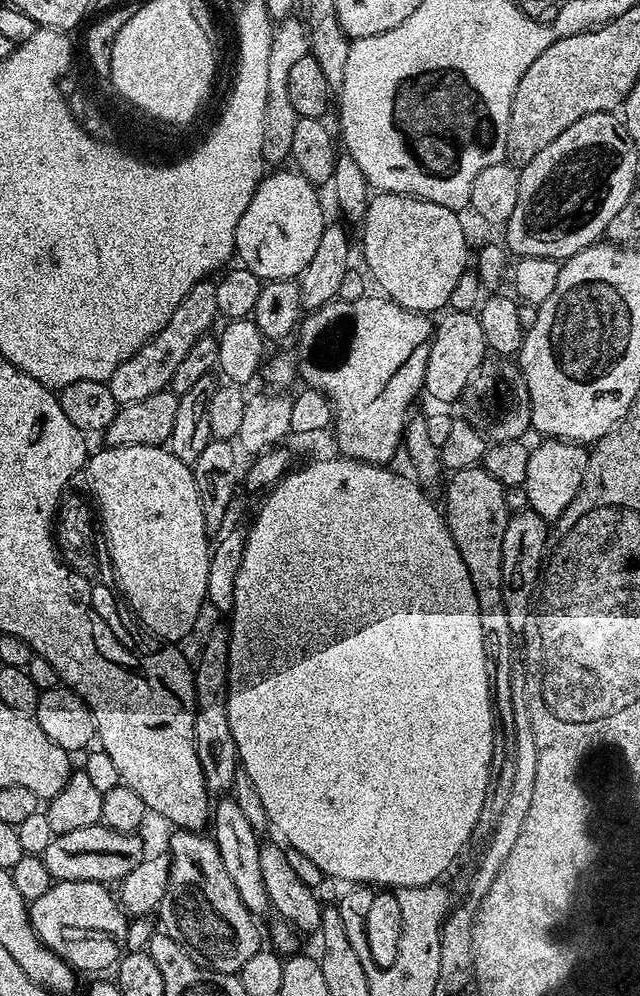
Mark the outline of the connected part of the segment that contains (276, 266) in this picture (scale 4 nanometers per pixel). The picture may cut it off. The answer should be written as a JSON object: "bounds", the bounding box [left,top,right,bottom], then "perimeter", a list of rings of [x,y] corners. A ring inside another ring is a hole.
{"bounds":[235,170,326,282],"perimeter":[[[272,170],[272,173],[269,171],[261,179],[246,214],[242,216],[236,227],[235,255],[238,260],[240,256],[239,263],[248,268],[262,282],[291,280],[299,277],[310,262],[310,258],[314,258],[320,243],[324,241],[326,231],[324,208],[320,205],[319,194],[316,193],[319,192],[317,185],[309,182],[299,170],[291,170],[292,172],[280,171],[284,170]]]}

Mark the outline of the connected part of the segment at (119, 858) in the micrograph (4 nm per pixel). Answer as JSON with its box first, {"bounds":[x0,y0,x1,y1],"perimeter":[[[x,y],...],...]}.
{"bounds":[42,823,146,885],"perimeter":[[[103,823],[82,826],[82,830],[70,830],[70,834],[53,836],[42,858],[53,881],[69,880],[111,885],[123,880],[126,874],[130,874],[130,870],[134,870],[134,866],[146,859],[146,851],[144,852],[144,844],[140,838],[136,834],[110,830],[104,827]]]}

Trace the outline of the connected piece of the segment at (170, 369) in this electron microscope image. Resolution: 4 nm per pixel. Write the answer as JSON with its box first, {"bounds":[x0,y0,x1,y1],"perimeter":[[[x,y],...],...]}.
{"bounds":[106,278,218,405],"perimeter":[[[205,278],[186,294],[186,298],[174,310],[174,314],[166,322],[166,326],[152,340],[147,340],[126,362],[114,370],[106,383],[110,394],[114,394],[117,405],[132,404],[142,398],[150,398],[150,394],[165,391],[171,385],[174,372],[182,366],[182,360],[190,354],[191,347],[203,336],[213,331],[212,323],[218,320],[218,298],[216,284]]]}

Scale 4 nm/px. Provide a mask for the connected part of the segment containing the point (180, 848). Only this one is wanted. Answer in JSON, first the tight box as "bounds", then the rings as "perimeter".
{"bounds":[158,830,261,973],"perimeter":[[[176,830],[171,833],[173,836],[168,840],[167,851],[170,853],[172,870],[170,882],[164,895],[164,900],[158,909],[158,917],[162,923],[163,931],[167,932],[170,938],[174,938],[194,958],[196,964],[203,968],[209,968],[215,972],[239,973],[250,958],[254,958],[256,952],[261,951],[260,932],[256,929],[257,917],[248,909],[239,897],[234,882],[226,872],[222,854],[219,853],[215,839],[203,831],[186,832]]]}

